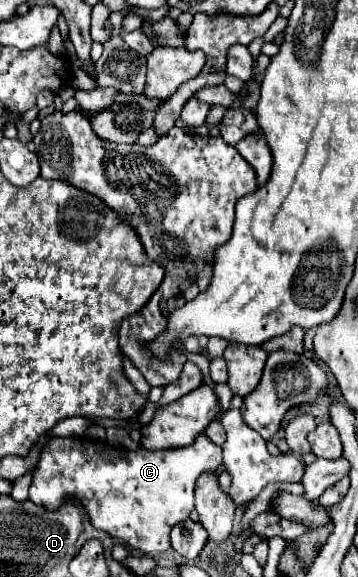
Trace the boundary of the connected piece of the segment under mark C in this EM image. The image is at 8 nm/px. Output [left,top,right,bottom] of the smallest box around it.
[29,433,221,555]

